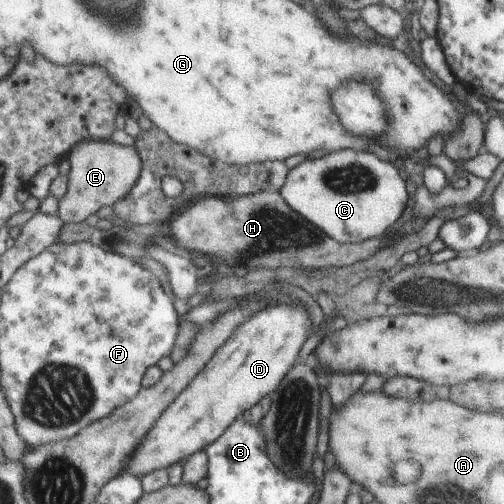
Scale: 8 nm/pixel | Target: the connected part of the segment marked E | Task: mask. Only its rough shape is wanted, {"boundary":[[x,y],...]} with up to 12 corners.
{"boundary":[[83,140],[56,215],[85,222],[141,176],[134,145]]}

